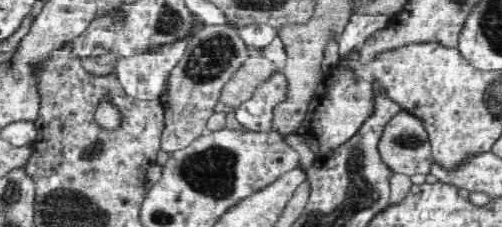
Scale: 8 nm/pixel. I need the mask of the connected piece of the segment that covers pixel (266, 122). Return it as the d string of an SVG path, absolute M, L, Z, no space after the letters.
M281 67L274 75L256 86L250 99L235 108L235 118L249 132L267 132L272 130L272 111L278 103L288 97L287 78Z

